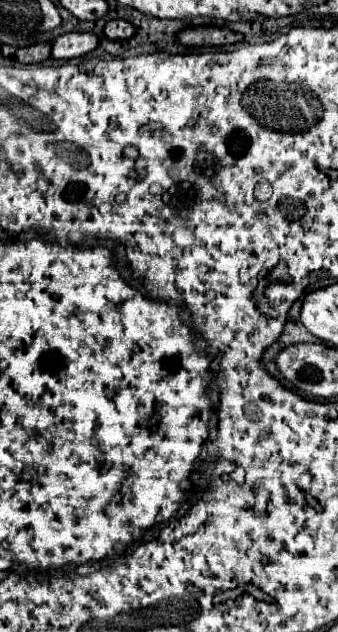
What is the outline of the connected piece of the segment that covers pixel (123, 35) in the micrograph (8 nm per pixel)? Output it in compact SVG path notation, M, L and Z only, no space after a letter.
M109 20L103 32L109 40L129 40L135 34L135 26L127 20Z

